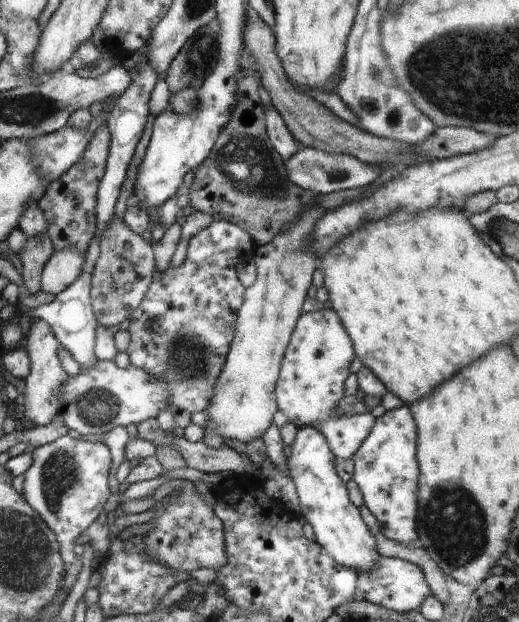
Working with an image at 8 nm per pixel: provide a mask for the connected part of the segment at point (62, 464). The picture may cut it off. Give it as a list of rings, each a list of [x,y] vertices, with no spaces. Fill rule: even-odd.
[[[69,434],[54,443],[38,448],[34,453],[35,464],[25,476],[25,498],[40,514],[43,520],[54,530],[61,545],[61,554],[67,567],[76,562],[76,540],[100,518],[102,510],[111,507],[110,474],[112,474],[112,452],[104,441],[95,438],[82,438],[77,434]]]

